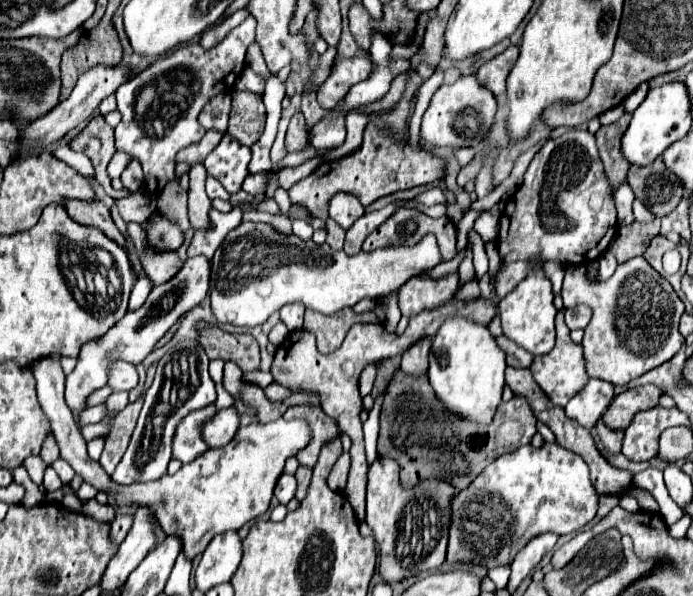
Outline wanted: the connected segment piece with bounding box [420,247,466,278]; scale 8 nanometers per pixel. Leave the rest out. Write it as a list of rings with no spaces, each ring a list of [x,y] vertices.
[[[466,247],[456,254],[450,261],[444,261],[432,268],[430,271],[425,271],[420,277],[438,278],[448,273],[454,273],[458,270],[460,261],[464,258]]]

